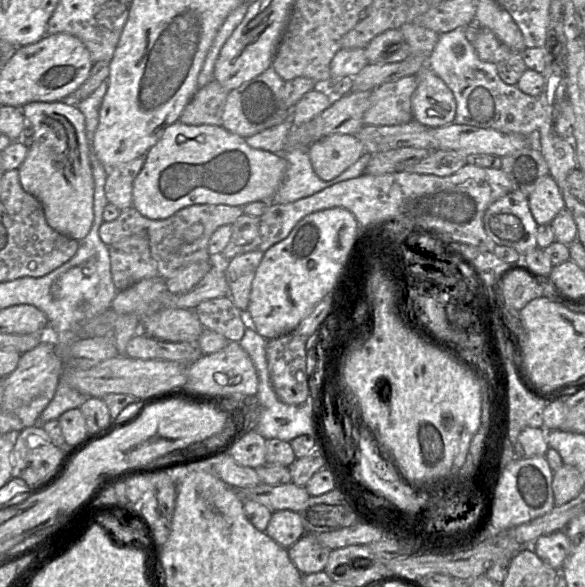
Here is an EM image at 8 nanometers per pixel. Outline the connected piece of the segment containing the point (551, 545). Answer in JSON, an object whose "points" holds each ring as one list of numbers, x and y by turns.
{"points":[[559,530,540,536,532,549,544,563,560,571,569,554,569,539,564,530]]}

